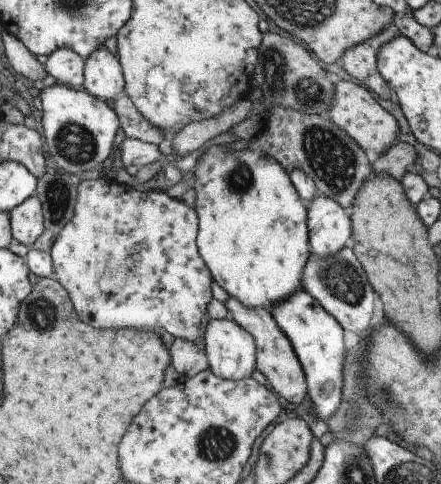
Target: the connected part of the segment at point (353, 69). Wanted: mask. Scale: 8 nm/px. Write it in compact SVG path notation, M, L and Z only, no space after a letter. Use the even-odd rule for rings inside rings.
M391 21L374 36L348 47L337 59L341 62L341 67L351 77L361 81L361 85L367 87L369 92L373 91L375 95L384 100L389 100L390 87L385 83L377 69L376 53L389 39L399 34L398 29Z

